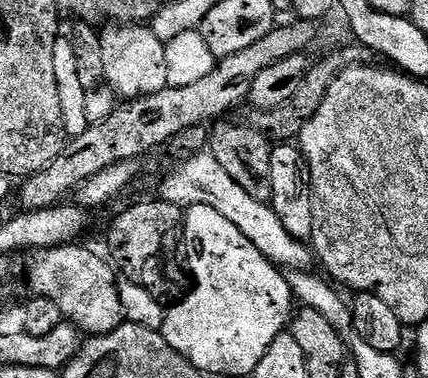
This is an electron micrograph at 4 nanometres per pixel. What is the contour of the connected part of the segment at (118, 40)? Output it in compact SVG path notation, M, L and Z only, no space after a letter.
M107 24L102 27L100 33L102 59L105 64L105 82L108 87L120 99L130 100L153 96L153 92L166 90L169 80L167 66L165 64L165 44L151 31L147 24Z

